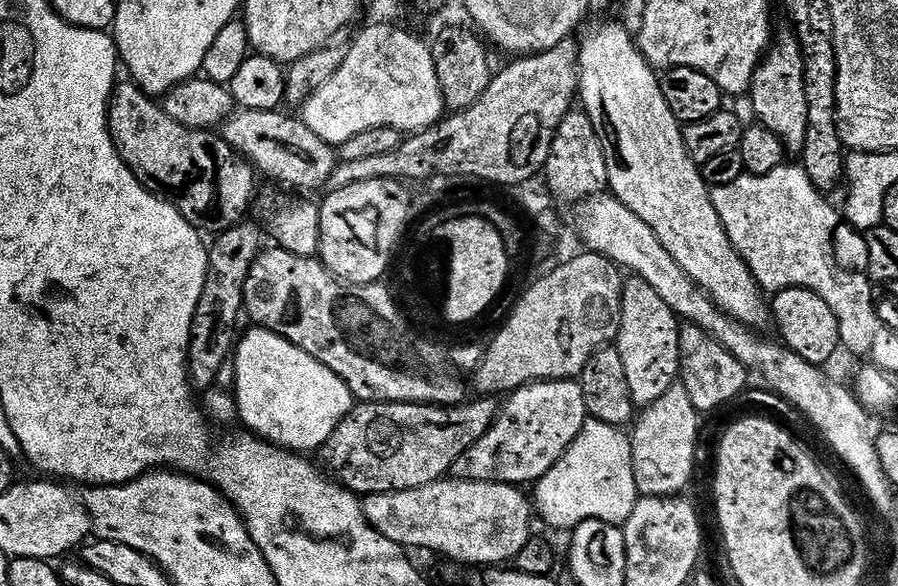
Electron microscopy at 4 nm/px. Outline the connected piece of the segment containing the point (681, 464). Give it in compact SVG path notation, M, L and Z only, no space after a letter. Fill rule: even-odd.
M683 385L670 387L652 406L645 407L641 418L635 419L630 435L631 466L640 470L640 480L646 484L686 484L694 474L694 456L698 442L700 414L689 400Z

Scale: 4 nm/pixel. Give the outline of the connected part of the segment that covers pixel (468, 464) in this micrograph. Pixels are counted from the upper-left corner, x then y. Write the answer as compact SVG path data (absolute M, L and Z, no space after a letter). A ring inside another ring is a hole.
M551 378L538 380L524 387L515 389L507 397L508 405L503 405L502 415L498 420L498 429L489 430L477 441L475 445L466 449L452 464L451 475L457 480L477 480L478 482L492 482L494 484L514 484L517 486L535 485L548 473L566 454L566 450L578 438L578 434L584 429L584 424L590 418L584 395L584 385L579 379L560 380Z

